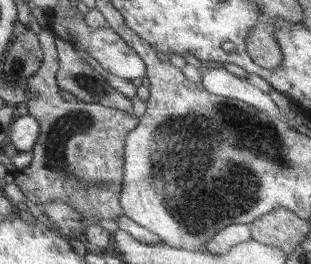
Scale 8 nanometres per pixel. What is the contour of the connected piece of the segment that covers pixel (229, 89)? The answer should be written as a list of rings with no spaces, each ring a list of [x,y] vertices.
[[[220,67],[218,69],[204,69],[200,82],[214,95],[239,99],[248,103],[248,105],[252,105],[252,107],[261,109],[266,115],[282,119],[282,111],[272,101],[272,97],[268,93],[264,93],[262,89],[258,89],[257,86],[249,83],[246,77],[236,77],[234,73]]]

